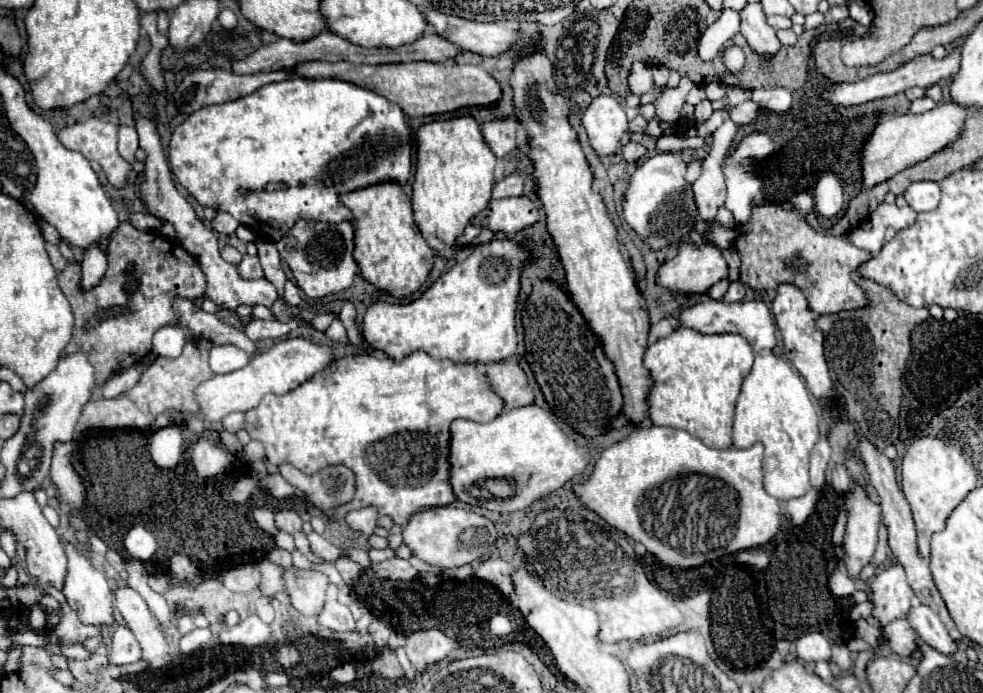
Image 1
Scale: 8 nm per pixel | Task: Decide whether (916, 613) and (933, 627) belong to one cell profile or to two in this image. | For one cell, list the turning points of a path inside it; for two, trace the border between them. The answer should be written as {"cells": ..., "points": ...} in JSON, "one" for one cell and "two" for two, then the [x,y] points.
{"cells":"one","points":[[931,615],[934,627]]}

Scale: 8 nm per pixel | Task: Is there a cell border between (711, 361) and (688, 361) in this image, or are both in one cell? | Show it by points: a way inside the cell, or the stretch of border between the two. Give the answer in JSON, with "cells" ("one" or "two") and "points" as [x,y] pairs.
{"cells":"one","points":[[699,362]]}

